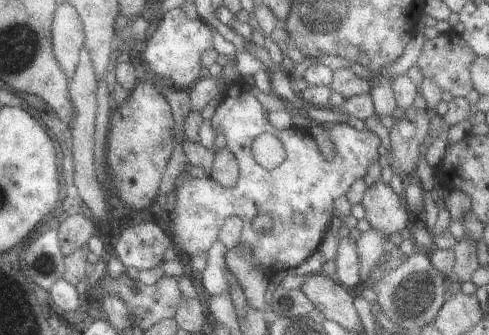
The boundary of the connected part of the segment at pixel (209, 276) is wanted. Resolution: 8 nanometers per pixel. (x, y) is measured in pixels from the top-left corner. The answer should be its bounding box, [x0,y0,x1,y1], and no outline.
[195,240,227,295]

